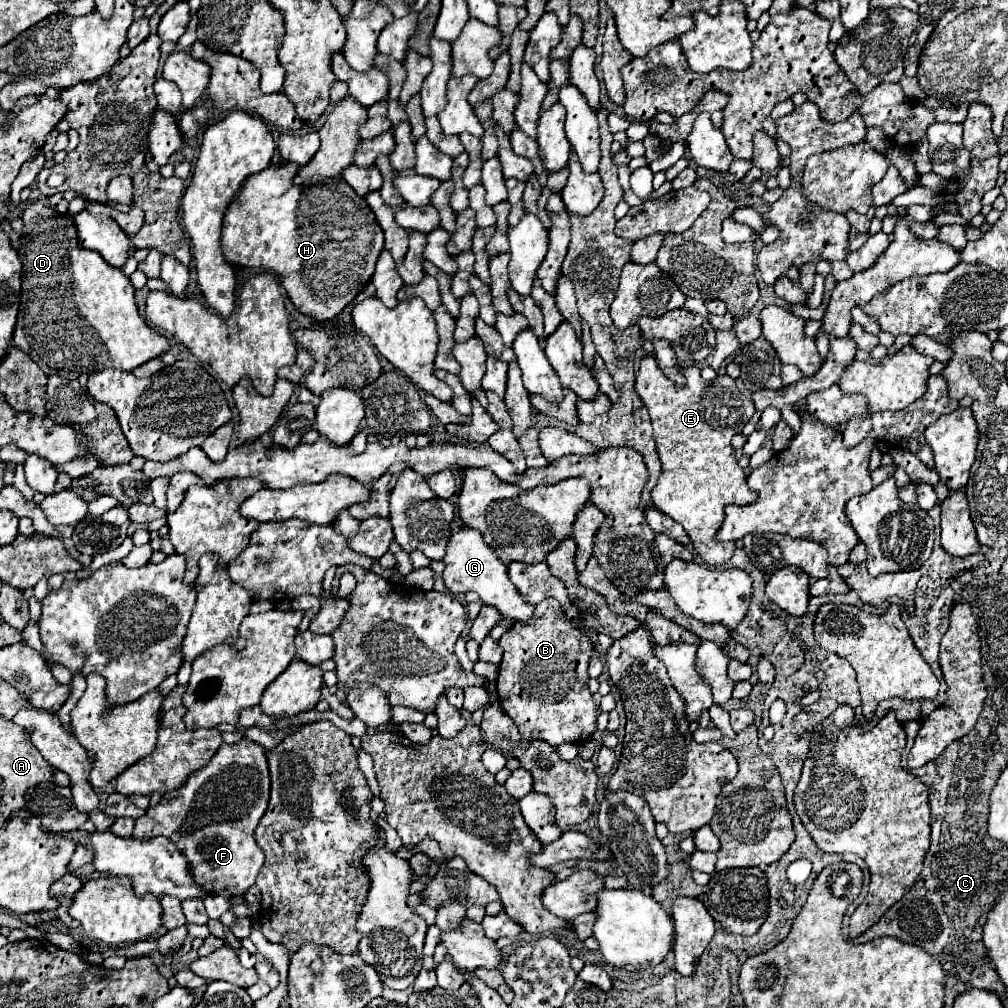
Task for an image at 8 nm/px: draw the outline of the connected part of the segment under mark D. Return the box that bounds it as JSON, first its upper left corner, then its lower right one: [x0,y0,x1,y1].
[12,201,170,379]

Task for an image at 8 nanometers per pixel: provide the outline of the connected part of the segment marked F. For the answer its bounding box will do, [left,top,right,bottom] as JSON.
[132,739,270,899]

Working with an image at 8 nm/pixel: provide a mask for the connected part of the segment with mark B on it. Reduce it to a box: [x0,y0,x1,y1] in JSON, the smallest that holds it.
[496,599,598,747]

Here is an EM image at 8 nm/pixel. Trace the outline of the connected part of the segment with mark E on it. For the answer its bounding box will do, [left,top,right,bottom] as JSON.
[634,355,754,565]

